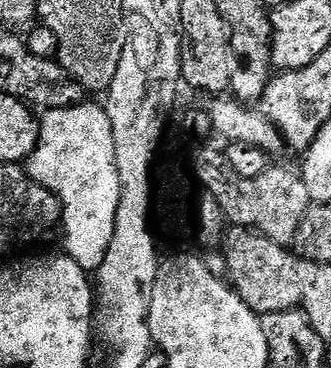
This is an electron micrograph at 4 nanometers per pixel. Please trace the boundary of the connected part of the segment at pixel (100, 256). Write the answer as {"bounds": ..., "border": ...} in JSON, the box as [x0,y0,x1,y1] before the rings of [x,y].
{"bounds":[25,102,121,274],"border":[[[90,102],[74,104],[72,108],[53,108],[42,113],[39,122],[39,145],[35,153],[25,162],[27,175],[41,186],[59,197],[63,206],[61,232],[67,243],[66,255],[77,262],[89,274],[98,273],[101,262],[105,262],[105,254],[109,244],[113,242],[117,226],[118,206],[121,202],[121,178],[119,177],[117,154],[113,126],[106,107]]]}

